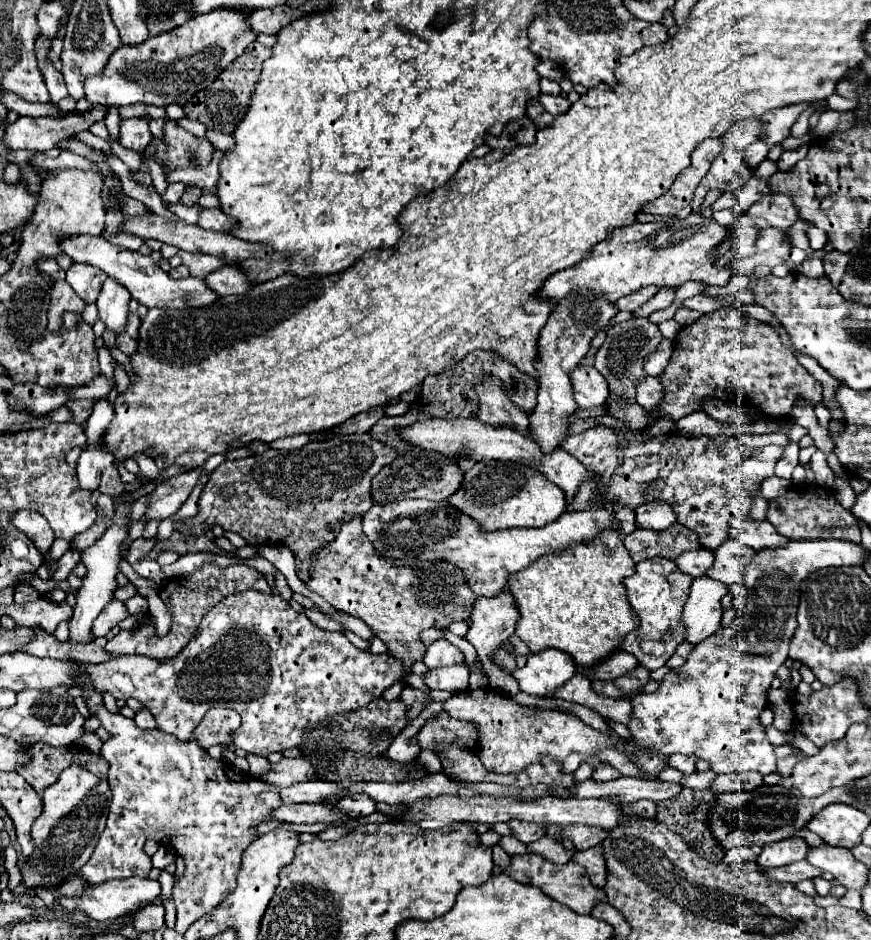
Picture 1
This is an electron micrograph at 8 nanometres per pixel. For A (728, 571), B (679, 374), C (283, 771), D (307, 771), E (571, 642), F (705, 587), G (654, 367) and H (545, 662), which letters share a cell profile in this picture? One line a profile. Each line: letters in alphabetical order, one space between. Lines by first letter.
A
B
C D
E
F
G
H

